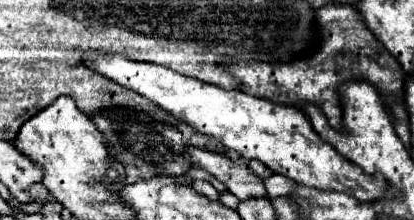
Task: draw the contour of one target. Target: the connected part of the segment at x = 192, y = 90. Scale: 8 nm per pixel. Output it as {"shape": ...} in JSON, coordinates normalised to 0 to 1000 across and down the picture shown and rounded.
{"shape":[[[210,232],[210,268],[200,277],[215,314],[254,341],[258,359],[345,432],[350,450],[360,450],[365,468],[374,468],[379,486],[389,486],[403,514],[418,514],[423,541],[447,550],[452,568],[461,568],[476,605],[490,605],[500,623],[524,632],[539,668],[572,686],[587,723],[621,723],[630,741],[640,741],[659,786],[688,795],[698,814],[708,814],[713,832],[727,841],[746,841],[746,850],[766,850],[780,868],[829,868],[867,914],[901,914],[901,905],[925,905],[940,895],[940,850],[930,832],[930,814],[911,786],[911,795],[882,795],[867,759],[857,759],[853,741],[843,741],[833,714],[824,714],[795,650],[785,650],[751,577],[751,559],[737,541],[737,523],[727,514],[727,495],[708,495],[708,486],[688,486],[679,468],[659,468],[650,450],[630,450],[630,441],[611,441],[597,432],[592,414],[577,405],[539,405],[466,350],[447,350],[432,341],[403,305],[389,295],[370,295],[370,286],[331,286],[316,268],[302,268],[297,250],[258,250],[258,241],[234,241],[234,232]]]}

